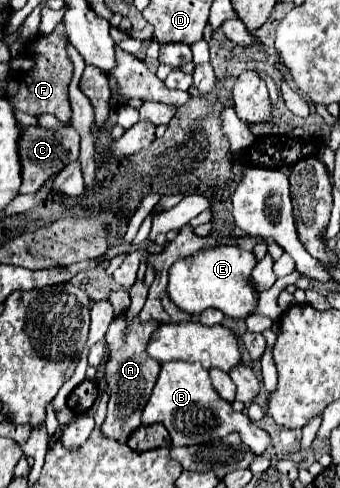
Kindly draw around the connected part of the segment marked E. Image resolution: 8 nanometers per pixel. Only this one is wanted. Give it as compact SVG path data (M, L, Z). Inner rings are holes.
M215 245L203 247L191 257L179 259L169 269L169 299L185 313L199 315L207 307L223 311L227 317L247 317L257 305L257 291L251 285L251 271L255 267L255 255L251 251L239 249L235 245Z

